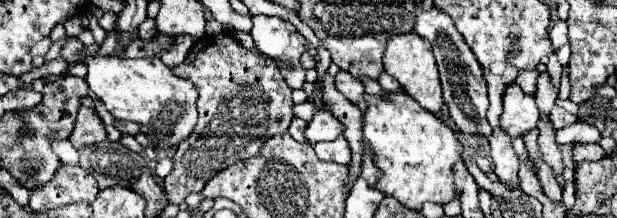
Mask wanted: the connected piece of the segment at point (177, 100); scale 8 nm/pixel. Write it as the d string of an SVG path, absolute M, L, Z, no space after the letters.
M89 57L87 85L103 101L115 119L125 119L141 125L141 133L155 139L157 149L177 147L183 137L189 137L197 125L197 89L187 79L175 77L173 71L157 57L119 59L119 57Z

